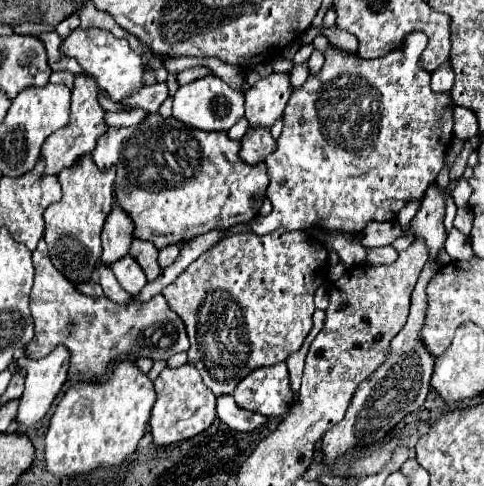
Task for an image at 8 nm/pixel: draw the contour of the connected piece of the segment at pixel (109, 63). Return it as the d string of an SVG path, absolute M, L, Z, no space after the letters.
M76 28L74 32L70 32L62 44L60 44L60 52L68 58L76 58L78 64L84 68L86 74L96 78L96 84L100 90L104 90L114 102L120 102L122 98L130 96L132 92L136 92L138 88L144 86L142 82L142 60L136 52L132 52L132 48L128 46L128 40L120 40L114 38L114 34L100 30L100 28Z

